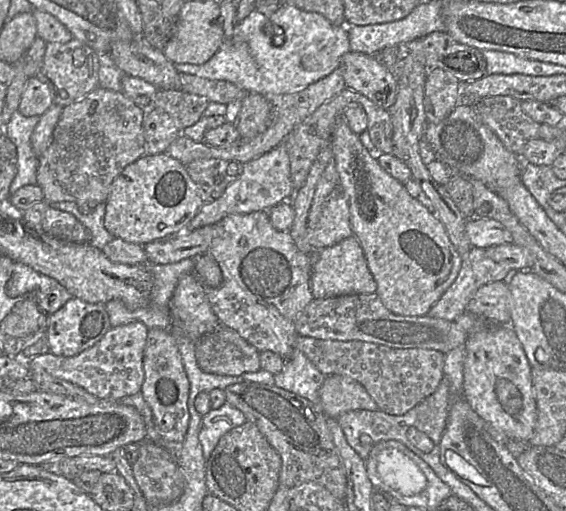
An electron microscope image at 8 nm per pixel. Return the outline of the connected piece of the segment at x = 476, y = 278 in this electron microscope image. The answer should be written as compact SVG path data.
M471 247L462 260L458 276L451 286L432 306L429 315L444 320L454 320L466 311L466 306L483 285L504 280L511 272L505 264L491 260L485 249Z

